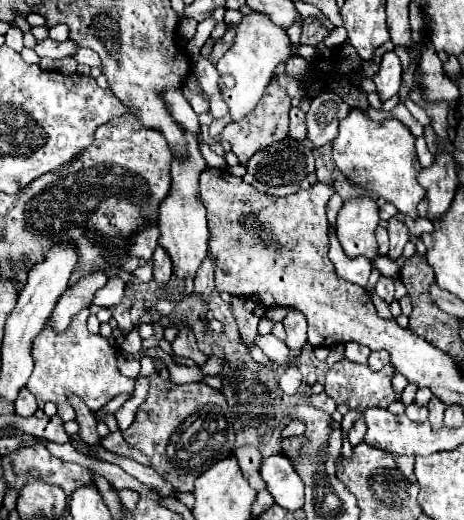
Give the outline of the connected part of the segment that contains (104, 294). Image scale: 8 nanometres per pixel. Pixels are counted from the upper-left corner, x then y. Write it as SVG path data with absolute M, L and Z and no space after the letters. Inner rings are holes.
M117 276L111 278L109 284L105 284L105 286L95 294L93 304L103 306L103 308L111 308L111 306L119 304L123 299L123 294L125 294L125 287L126 283L121 278L117 278Z

